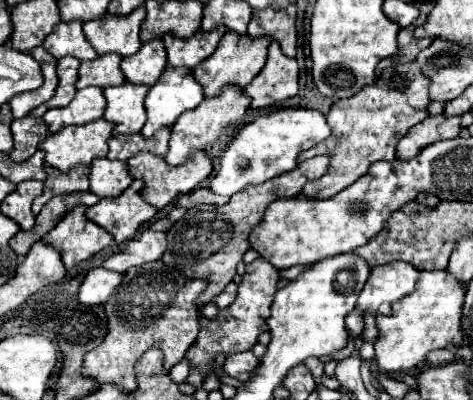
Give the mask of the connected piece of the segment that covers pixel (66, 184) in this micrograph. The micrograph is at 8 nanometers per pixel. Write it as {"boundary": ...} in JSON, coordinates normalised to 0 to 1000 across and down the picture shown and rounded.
{"boundary":[[[97,410],[97,430],[101,430],[101,445],[93,455],[93,480],[89,480],[89,490],[80,490],[72,500],[72,515],[68,515],[72,535],[80,535],[85,520],[118,485],[148,485],[148,480],[186,475],[186,435],[190,435],[186,415],[156,415],[144,430],[127,430],[127,425]]]}

